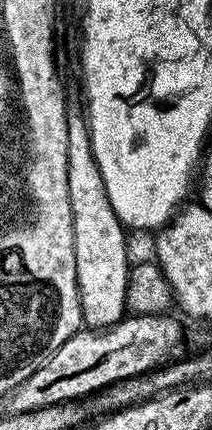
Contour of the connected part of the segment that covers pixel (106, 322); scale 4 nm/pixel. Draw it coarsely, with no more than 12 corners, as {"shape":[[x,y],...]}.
{"shape":[[68,112],[69,203],[83,320],[128,312],[128,234],[82,112]]}

